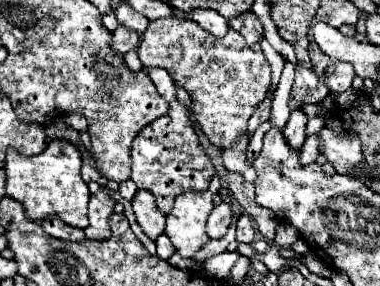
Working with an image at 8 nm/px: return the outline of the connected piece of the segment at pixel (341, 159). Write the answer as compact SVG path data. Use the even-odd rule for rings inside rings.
M327 128L319 130L317 136L319 136L319 152L335 166L335 170L339 174L353 176L353 164L359 164L359 160L363 160L359 138L355 134L335 136Z

